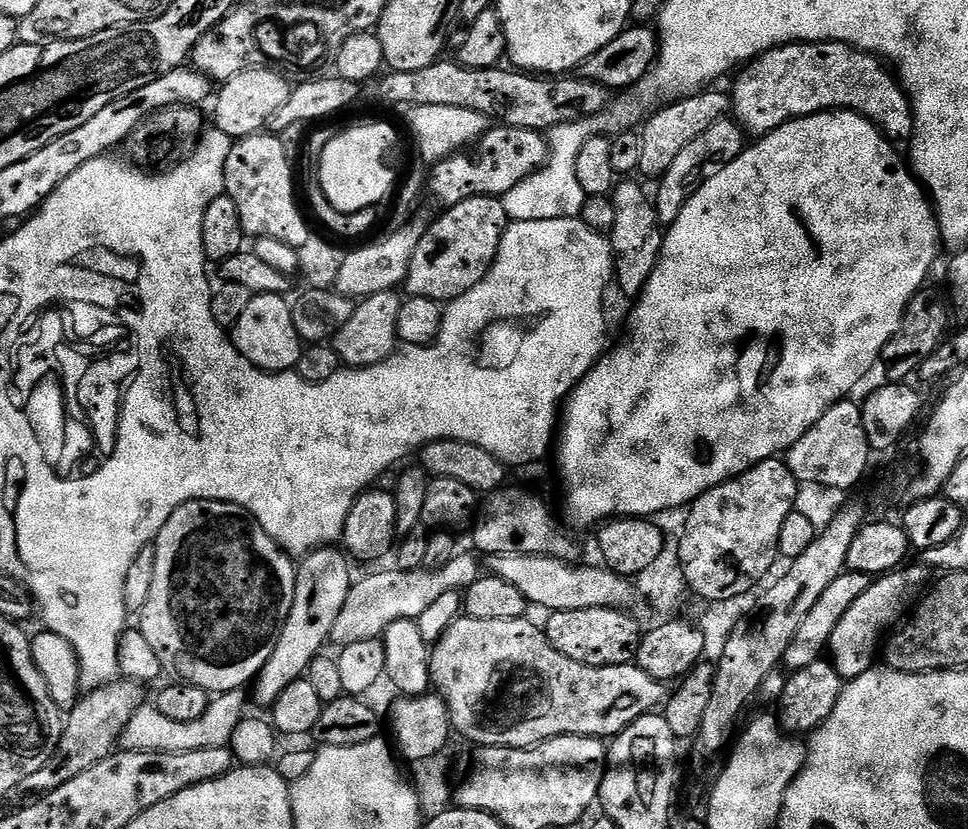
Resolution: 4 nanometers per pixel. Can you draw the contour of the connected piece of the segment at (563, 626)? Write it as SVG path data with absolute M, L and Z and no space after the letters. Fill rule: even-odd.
M591 608L590 610L562 610L553 612L547 618L546 631L550 646L582 666L605 668L635 661L642 639L642 627L631 616L631 611L619 608Z

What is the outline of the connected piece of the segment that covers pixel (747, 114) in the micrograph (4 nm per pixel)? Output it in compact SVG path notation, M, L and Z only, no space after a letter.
M819 40L813 44L807 42L782 44L779 48L771 48L770 51L743 65L738 75L740 77L737 78L736 85L730 88L730 112L736 123L752 138L770 134L778 130L778 126L803 116L841 110L856 112L859 116L871 120L893 142L911 141L916 129L912 103L908 100L907 92L901 88L899 79L872 53L862 52L851 44L833 40Z

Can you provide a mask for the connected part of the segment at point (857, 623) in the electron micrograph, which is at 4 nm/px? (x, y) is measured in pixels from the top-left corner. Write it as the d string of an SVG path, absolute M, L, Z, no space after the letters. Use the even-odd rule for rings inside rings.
M922 564L907 568L885 573L875 579L866 593L842 616L842 621L838 622L837 629L831 635L828 652L835 668L845 680L860 677L875 665L876 650L884 632L886 634L893 629L909 611L909 604L914 604L923 593L922 588L932 575L931 569Z

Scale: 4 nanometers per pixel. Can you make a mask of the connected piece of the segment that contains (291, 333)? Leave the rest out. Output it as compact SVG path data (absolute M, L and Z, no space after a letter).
M253 295L249 308L239 316L230 335L238 354L242 354L246 362L250 362L255 368L261 368L263 372L293 371L306 347L298 330L294 330L294 314L287 295Z

